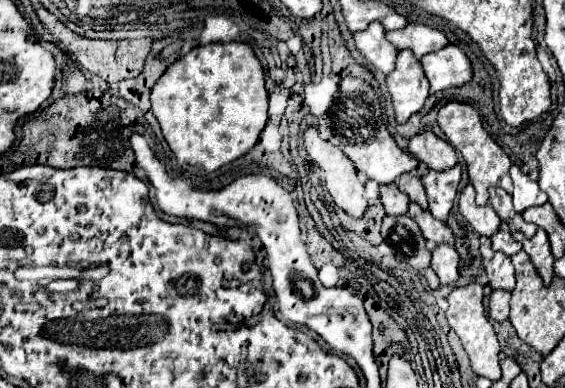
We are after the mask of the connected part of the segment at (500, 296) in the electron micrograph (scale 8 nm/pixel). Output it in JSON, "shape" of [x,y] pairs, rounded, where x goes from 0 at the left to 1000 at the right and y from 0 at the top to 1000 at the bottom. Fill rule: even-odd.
{"shape":[[[871,750],[867,760],[867,786],[864,786],[864,807],[874,827],[892,827],[899,822],[899,802],[903,802],[903,755],[899,750]]]}

